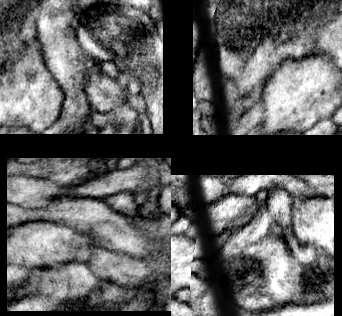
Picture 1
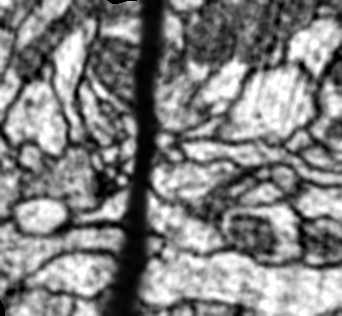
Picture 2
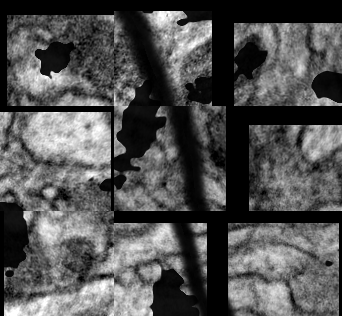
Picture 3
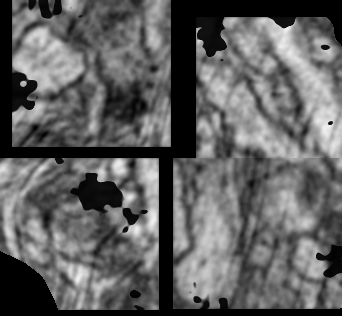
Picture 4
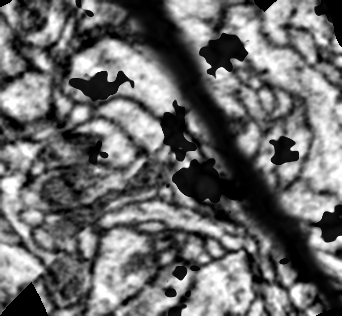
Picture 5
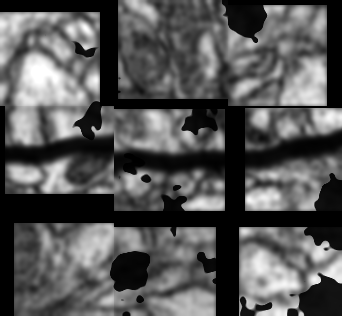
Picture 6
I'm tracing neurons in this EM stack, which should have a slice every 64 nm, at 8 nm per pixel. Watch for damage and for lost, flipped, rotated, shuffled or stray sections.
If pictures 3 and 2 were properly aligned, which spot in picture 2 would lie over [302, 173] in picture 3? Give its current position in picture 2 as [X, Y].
[61, 164]

